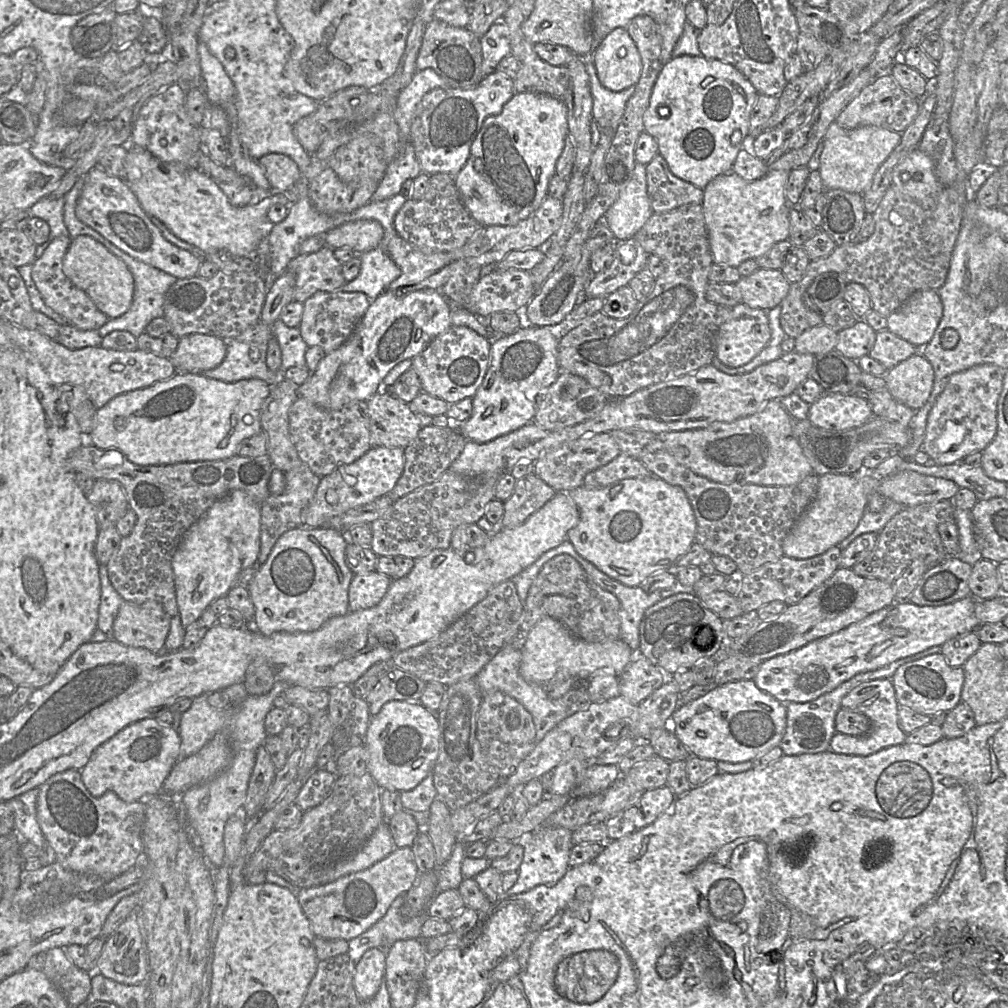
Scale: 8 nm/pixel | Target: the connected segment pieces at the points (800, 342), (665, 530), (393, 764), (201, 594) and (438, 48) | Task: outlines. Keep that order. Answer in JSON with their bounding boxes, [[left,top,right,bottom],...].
[[795,324,838,354],[566,476,697,586],[365,700,440,792],[172,490,260,629],[416,18,485,88]]

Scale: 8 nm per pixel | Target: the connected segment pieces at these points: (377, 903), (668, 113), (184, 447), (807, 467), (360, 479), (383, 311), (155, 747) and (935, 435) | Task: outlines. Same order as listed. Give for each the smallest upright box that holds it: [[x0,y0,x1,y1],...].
[[297,847,419,941],[643,56,758,189],[89,373,271,465],[658,400,813,486],[301,446,404,528],[298,289,451,410],[80,718,180,803],[920,364,1004,465]]

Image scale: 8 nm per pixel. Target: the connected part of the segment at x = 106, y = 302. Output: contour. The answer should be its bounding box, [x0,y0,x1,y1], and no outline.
[62,235,134,319]

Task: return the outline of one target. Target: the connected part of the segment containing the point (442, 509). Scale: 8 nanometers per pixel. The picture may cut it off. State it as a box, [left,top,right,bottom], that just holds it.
[369,469,504,560]

